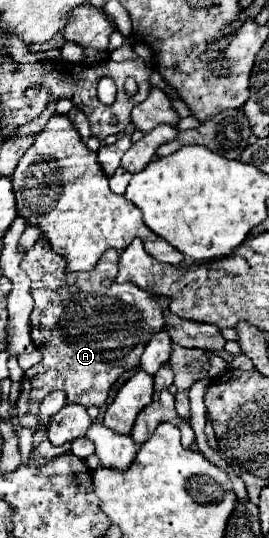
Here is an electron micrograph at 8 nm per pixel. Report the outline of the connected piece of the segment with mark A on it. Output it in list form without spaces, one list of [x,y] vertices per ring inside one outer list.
[[[42,236],[24,256],[22,268],[32,280],[34,310],[30,328],[34,346],[42,354],[42,362],[24,372],[20,398],[16,402],[20,426],[38,426],[36,412],[40,400],[52,392],[66,392],[68,404],[102,406],[112,384],[132,368],[140,366],[140,354],[150,336],[164,328],[162,310],[170,300],[154,296],[132,282],[116,282],[116,264],[120,252],[110,248],[98,264],[86,272],[66,272],[66,260],[54,254],[48,240]]]

